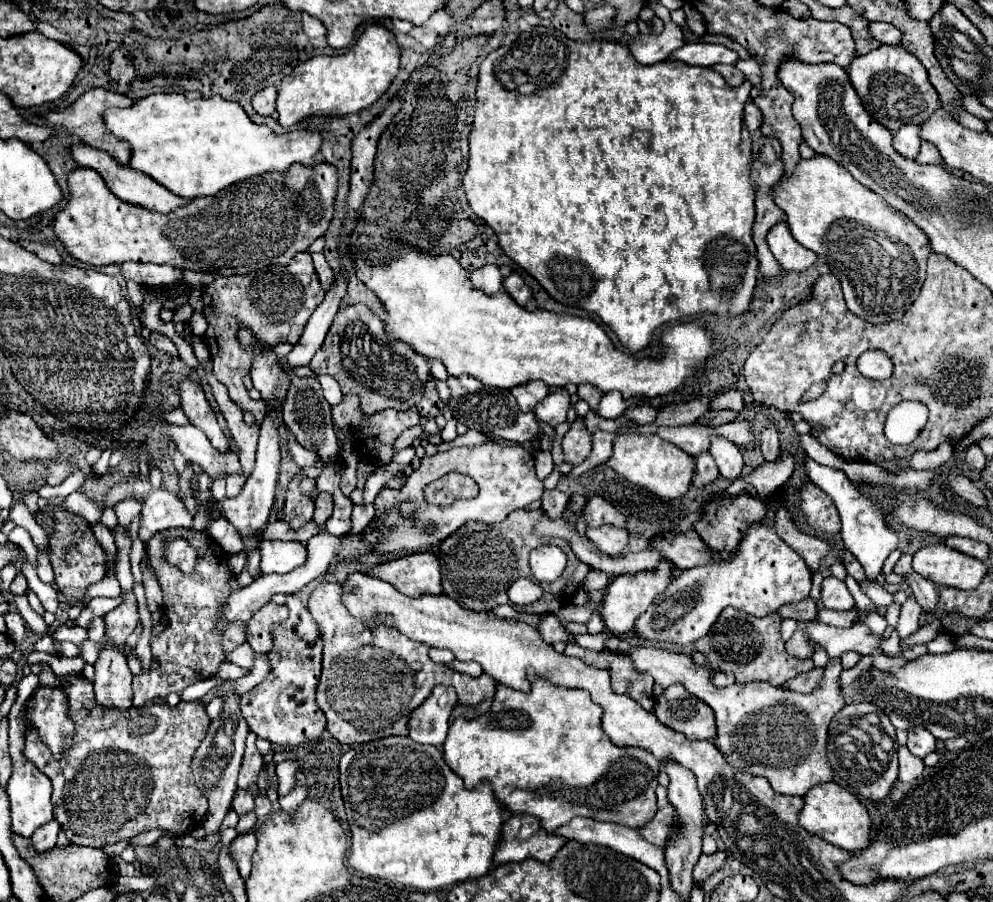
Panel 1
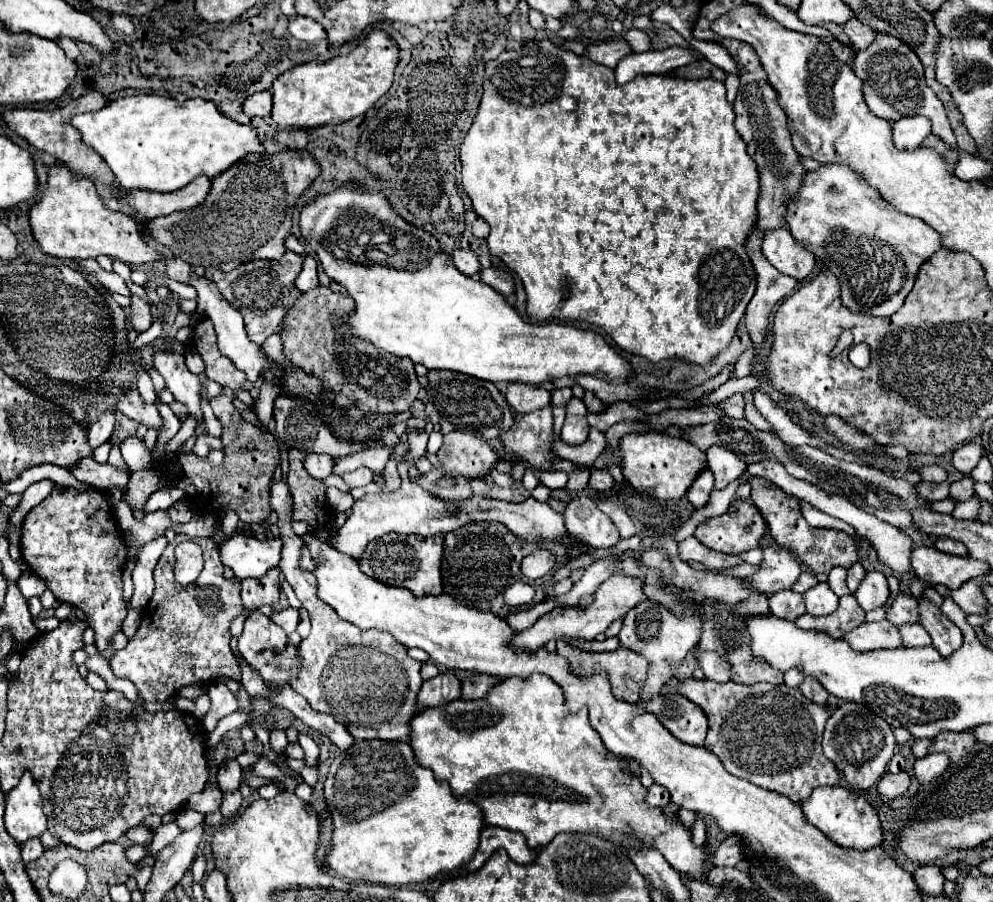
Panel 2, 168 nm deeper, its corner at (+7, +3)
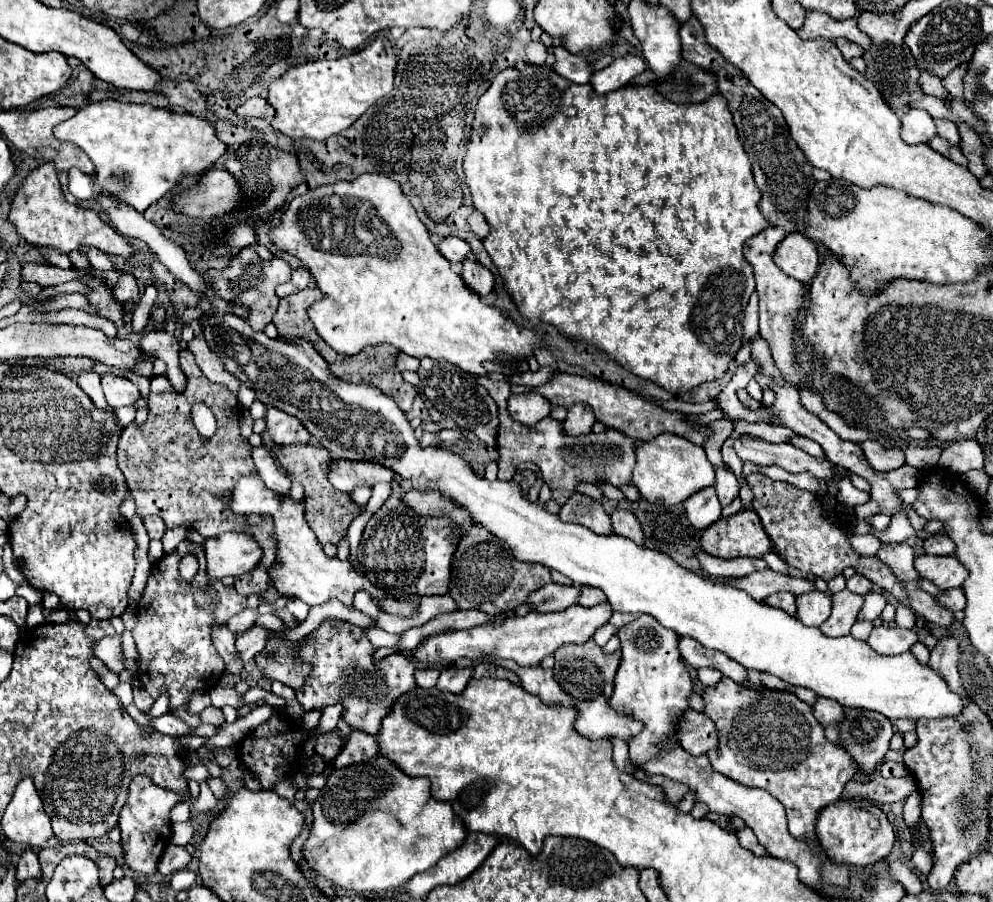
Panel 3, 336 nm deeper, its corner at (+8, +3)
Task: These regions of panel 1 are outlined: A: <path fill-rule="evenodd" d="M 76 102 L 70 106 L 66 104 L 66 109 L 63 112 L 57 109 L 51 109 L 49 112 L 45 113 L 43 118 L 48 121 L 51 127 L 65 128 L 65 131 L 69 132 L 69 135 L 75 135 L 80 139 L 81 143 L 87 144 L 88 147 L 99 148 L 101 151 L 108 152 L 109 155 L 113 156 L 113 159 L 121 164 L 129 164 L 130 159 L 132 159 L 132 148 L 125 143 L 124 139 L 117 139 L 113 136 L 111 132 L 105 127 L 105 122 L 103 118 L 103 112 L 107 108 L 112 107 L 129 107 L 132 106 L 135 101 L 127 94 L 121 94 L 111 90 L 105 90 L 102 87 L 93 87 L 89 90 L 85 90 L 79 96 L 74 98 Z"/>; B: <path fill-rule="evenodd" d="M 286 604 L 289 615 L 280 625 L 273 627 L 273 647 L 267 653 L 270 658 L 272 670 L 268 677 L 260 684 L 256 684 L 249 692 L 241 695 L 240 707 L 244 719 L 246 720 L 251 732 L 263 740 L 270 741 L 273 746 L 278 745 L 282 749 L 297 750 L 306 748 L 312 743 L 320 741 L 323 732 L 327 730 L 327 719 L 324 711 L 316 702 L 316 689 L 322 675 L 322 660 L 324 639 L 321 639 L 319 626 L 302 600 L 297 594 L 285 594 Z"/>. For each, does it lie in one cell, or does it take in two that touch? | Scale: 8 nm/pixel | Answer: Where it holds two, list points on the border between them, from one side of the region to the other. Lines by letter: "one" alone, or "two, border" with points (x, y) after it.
A: one
B: one

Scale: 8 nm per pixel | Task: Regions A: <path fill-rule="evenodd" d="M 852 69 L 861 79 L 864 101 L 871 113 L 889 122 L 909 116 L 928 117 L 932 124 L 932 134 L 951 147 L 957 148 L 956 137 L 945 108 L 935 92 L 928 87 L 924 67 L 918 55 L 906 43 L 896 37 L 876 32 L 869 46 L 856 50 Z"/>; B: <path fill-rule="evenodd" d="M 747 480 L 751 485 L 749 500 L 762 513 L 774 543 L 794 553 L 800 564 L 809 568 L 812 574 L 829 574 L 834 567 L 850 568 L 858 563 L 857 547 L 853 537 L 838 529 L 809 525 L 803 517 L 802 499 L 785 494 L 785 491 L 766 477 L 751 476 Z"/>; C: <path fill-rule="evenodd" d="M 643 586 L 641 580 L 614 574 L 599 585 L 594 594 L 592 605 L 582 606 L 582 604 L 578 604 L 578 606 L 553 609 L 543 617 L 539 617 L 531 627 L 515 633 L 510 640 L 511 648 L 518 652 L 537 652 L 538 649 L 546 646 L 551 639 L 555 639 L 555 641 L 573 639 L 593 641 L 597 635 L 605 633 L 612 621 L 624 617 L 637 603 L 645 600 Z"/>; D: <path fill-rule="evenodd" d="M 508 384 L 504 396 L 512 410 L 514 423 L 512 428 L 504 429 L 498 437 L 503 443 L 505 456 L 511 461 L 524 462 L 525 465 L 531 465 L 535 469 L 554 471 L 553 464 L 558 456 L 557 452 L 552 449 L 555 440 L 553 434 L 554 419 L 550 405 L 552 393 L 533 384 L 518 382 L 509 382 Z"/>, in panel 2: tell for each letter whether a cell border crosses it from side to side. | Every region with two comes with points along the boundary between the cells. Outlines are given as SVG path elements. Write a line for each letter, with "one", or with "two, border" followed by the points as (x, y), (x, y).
A: one
B: one
C: one
D: two, border (550, 405), (524, 413), (514, 408), (511, 409)

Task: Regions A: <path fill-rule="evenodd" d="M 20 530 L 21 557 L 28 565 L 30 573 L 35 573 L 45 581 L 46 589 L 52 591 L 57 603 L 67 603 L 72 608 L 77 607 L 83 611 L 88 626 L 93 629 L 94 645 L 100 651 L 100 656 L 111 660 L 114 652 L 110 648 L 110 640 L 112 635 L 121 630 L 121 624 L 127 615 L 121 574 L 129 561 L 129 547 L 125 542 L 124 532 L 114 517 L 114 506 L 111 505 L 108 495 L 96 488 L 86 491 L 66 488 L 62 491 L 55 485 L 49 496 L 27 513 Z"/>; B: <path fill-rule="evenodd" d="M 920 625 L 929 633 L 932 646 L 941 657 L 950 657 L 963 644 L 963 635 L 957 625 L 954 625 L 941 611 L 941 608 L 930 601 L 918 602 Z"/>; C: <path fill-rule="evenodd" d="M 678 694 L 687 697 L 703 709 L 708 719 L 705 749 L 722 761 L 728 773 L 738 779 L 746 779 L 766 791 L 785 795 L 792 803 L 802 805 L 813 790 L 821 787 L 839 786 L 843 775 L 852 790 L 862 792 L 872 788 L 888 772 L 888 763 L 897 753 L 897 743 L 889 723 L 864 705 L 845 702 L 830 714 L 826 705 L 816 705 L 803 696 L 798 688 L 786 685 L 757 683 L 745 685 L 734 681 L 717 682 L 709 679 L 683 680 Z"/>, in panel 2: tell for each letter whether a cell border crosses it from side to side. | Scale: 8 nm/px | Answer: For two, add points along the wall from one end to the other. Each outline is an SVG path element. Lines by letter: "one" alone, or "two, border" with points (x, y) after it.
A: one
B: one
C: two, border (830, 714), (824, 724), (821, 749), (842, 774)

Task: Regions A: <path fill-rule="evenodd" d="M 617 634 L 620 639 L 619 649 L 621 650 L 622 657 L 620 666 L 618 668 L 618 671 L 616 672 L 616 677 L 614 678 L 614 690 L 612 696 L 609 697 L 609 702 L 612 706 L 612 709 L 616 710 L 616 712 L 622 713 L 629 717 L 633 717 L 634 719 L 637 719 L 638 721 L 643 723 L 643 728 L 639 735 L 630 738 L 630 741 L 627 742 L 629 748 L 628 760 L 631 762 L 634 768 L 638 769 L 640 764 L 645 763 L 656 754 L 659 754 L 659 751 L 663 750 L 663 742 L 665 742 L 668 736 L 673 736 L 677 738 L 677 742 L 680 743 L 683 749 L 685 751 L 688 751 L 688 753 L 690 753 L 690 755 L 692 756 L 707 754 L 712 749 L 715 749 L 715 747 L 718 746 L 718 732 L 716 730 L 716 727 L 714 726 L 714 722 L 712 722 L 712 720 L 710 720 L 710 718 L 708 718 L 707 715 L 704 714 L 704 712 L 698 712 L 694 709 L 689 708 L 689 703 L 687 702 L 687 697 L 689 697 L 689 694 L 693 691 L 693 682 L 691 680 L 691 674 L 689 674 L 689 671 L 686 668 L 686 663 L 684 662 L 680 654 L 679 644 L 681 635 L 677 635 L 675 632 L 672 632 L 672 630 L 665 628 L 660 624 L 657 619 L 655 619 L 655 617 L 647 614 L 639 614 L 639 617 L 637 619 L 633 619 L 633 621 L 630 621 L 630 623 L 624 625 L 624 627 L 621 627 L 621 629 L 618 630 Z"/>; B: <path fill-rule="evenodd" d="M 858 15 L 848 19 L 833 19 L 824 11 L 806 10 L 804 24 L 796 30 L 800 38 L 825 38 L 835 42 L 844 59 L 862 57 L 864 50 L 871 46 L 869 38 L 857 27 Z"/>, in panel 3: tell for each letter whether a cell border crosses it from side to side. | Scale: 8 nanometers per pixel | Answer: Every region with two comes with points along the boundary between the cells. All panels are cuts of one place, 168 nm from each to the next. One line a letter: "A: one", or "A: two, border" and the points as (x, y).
A: two, border (689, 708), (677, 718), (674, 736)
B: two, border (834, 41), (839, 37), (845, 37), (860, 44), (865, 49)

